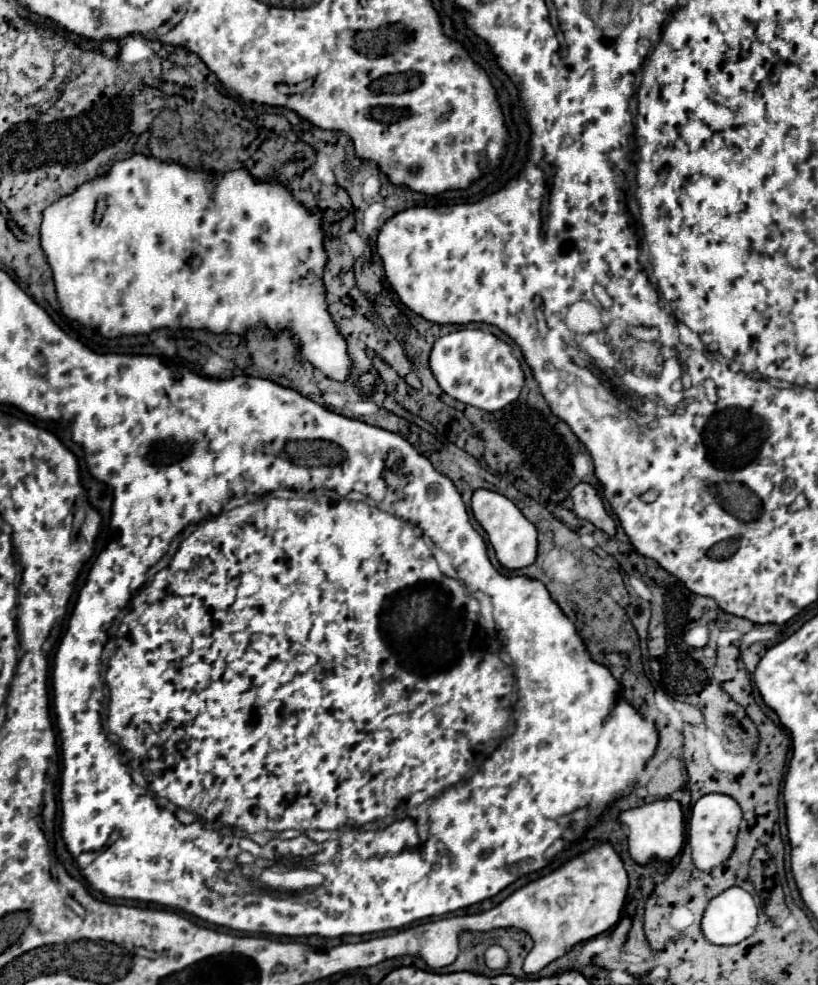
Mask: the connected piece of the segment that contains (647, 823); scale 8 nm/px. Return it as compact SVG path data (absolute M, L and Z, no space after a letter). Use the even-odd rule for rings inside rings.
M665 799L665 801L653 801L643 807L631 809L621 813L621 823L629 825L629 845L635 847L633 861L639 865L649 865L653 861L657 863L671 863L683 849L685 837L683 837L683 813L677 801Z

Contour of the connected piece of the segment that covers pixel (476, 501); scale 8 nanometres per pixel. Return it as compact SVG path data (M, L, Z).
M479 489L473 495L471 509L473 509L475 519L481 523L481 527L489 535L489 541L497 553L497 559L505 569L523 569L523 567L529 567L535 563L535 559L537 559L537 529L531 521L527 521L523 517L523 513L517 509L517 505L513 501L509 501L501 493Z

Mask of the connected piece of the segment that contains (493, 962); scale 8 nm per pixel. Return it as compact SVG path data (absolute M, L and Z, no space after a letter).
M493 945L485 953L485 963L487 963L489 969L505 969L509 965L509 955L503 947Z

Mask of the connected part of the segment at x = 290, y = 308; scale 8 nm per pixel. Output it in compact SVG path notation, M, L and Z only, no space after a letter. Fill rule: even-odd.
M135 153L127 159L117 161L105 175L99 175L91 181L85 181L79 185L71 195L65 195L51 203L43 211L43 221L39 227L39 241L41 249L47 257L47 263L53 271L55 287L57 287L57 299L61 305L61 311L73 319L79 321L83 327L97 329L105 339L115 339L123 335L149 335L155 329L207 329L211 333L235 333L243 335L257 327L267 327L271 335L275 337L277 331L289 329L293 331L293 339L297 343L297 359L303 363L313 365L319 373L323 373L329 379L335 381L347 381L351 375L351 357L347 353L347 343L341 337L337 325L333 323L333 317L329 313L329 305L325 301L325 287L323 287L323 269L327 265L327 251L323 247L325 231L323 231L323 215L307 209L303 203L299 203L291 189L285 187L279 179L273 181L257 181L247 169L235 169L222 175L214 175L205 169L191 169L187 165L179 163L163 163L155 157ZM105 195L107 205L103 211L103 217L97 221L97 197Z

